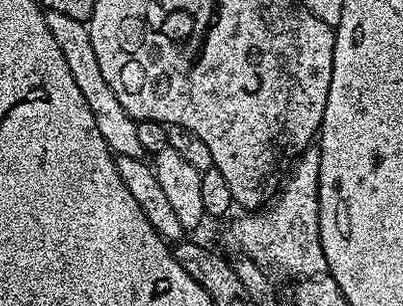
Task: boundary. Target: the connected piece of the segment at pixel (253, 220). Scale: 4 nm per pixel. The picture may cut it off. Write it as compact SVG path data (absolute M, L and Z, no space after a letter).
M311 147L298 154L289 166L290 174L285 174L276 196L265 207L247 212L230 229L234 245L251 261L267 270L279 269L293 279L313 279L327 272L324 251L320 243L320 155L317 148Z

